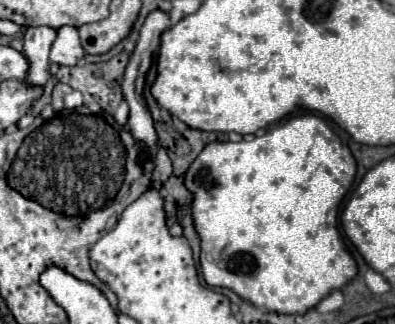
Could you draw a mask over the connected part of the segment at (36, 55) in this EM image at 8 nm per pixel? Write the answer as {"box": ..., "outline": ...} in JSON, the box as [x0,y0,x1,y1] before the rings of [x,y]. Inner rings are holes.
{"box":[23,27,57,85],"outline":[[[29,27],[23,35],[23,53],[29,59],[29,85],[45,85],[49,79],[49,49],[57,37],[51,27]]]}

